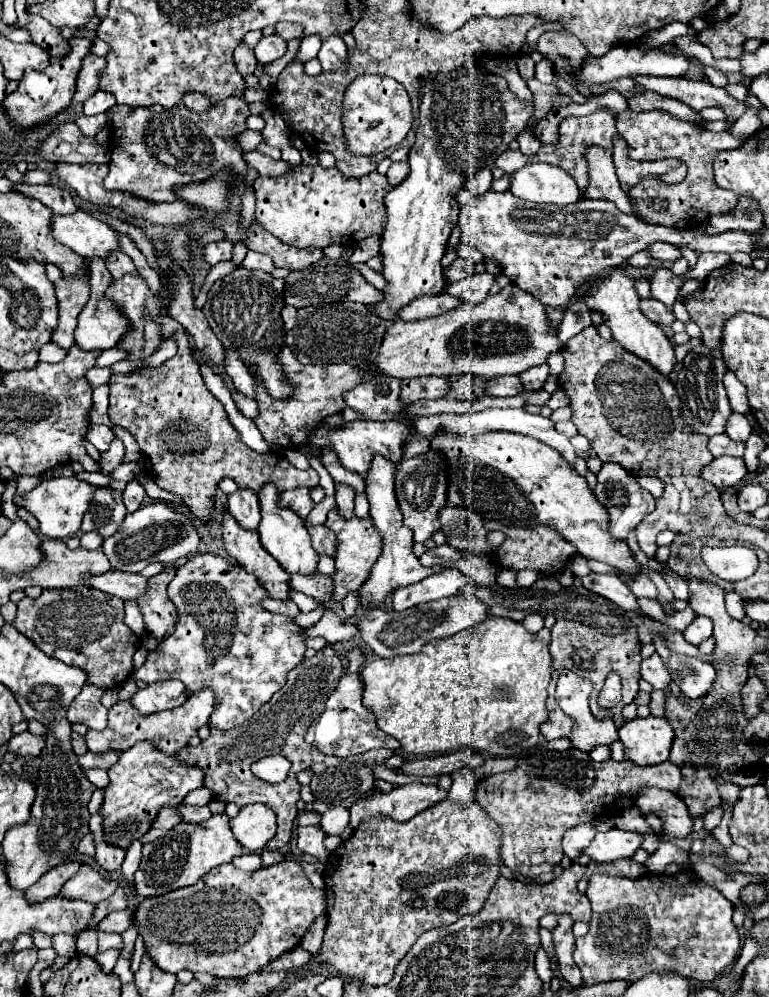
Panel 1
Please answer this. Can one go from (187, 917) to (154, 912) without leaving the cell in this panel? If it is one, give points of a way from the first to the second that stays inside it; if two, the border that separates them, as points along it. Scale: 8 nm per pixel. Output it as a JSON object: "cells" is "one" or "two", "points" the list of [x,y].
{"cells":"one","points":[[171,909]]}

